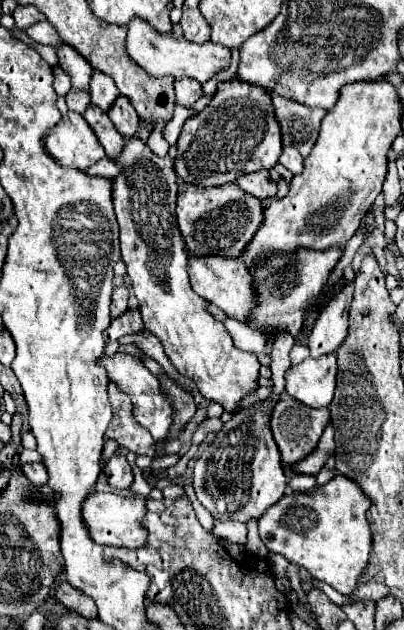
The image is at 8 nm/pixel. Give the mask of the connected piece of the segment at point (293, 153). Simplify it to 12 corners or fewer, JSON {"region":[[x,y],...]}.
{"region":[[283,147],[279,163],[295,175],[303,173],[303,157],[297,149]]}

